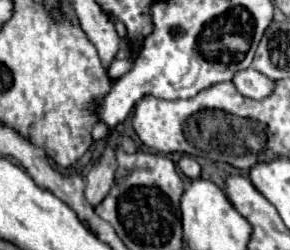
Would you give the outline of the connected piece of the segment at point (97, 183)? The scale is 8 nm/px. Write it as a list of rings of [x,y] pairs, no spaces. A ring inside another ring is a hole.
[[[105,146],[99,162],[89,170],[89,174],[85,178],[85,198],[89,200],[91,206],[97,206],[107,196],[107,192],[113,184],[115,170],[117,170],[115,152],[111,146]]]

